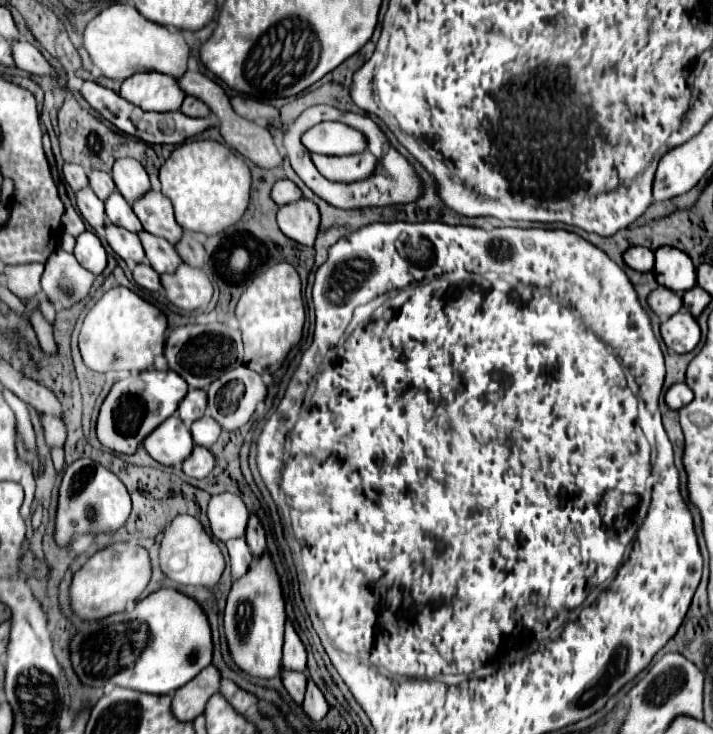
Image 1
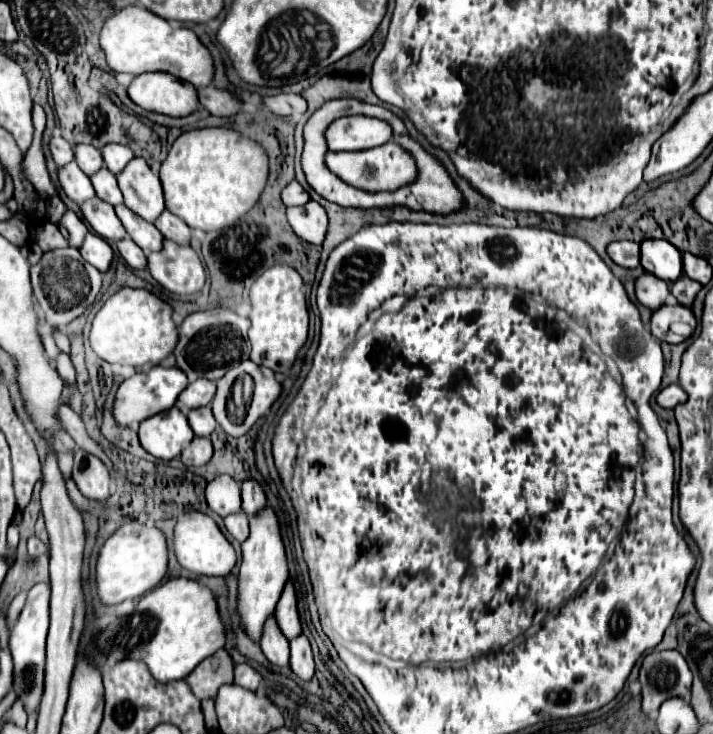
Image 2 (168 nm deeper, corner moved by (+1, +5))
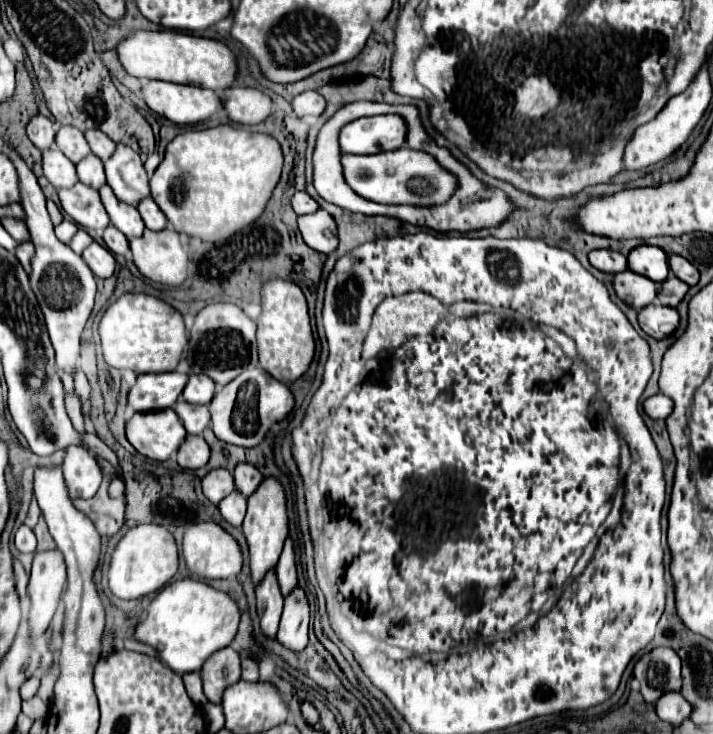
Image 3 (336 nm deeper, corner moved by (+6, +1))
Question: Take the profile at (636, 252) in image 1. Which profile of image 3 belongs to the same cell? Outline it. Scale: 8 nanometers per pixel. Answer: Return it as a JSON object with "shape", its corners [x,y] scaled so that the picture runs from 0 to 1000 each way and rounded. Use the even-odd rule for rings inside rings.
{"shape":[[[857,339],[829,342],[826,356],[832,364],[837,364],[840,369],[849,369],[849,372],[871,372],[879,366],[879,350],[871,347],[868,342],[857,342]]]}

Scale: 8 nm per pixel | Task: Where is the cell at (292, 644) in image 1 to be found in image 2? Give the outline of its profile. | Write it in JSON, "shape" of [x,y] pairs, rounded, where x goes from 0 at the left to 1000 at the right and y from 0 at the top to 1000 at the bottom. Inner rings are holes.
{"shape":[[[407,789],[387,824],[387,846],[390,846],[393,857],[398,860],[401,871],[412,871],[415,865],[424,862],[421,843],[418,843],[418,827],[415,827],[415,805],[412,805],[412,797]]]}

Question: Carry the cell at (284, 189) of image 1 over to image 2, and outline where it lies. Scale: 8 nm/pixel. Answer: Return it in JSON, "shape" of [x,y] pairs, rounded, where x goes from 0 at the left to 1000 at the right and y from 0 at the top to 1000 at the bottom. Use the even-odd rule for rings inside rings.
{"shape":[[[410,247],[398,260],[396,260],[396,274],[401,282],[410,279],[426,279],[435,274],[435,266],[424,257],[424,252],[418,247]]]}

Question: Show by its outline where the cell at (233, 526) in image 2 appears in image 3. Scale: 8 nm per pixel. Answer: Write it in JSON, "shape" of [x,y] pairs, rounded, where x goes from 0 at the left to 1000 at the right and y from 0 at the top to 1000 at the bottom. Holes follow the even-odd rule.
{"shape":[[[335,669],[318,674],[318,680],[313,680],[313,685],[307,685],[307,696],[310,696],[313,707],[318,713],[324,713],[330,721],[335,721],[341,713],[344,691],[346,691],[346,680],[341,680],[341,674],[335,674]]]}

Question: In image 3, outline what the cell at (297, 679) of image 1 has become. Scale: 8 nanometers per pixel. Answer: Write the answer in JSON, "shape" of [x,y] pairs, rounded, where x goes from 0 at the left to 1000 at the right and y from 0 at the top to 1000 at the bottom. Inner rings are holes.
{"shape":[[[386,781],[374,783],[369,797],[358,802],[360,808],[360,838],[366,862],[377,871],[388,868],[388,854],[397,832],[397,813],[391,811],[391,797],[386,794]]]}

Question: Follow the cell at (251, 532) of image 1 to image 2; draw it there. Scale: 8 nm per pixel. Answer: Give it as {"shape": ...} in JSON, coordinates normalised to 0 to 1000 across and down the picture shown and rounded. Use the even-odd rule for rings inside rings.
{"shape":[[[359,653],[339,655],[339,693],[348,702],[362,699],[373,688],[373,674]]]}

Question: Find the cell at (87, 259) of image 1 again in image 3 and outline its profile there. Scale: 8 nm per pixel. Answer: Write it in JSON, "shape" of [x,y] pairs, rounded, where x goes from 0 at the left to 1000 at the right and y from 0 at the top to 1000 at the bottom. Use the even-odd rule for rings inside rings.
{"shape":[[[133,328],[116,342],[114,350],[119,353],[119,358],[125,361],[125,366],[130,369],[133,377],[150,380],[161,369],[161,353],[158,353],[158,347],[147,337],[142,337],[139,331],[133,331]]]}

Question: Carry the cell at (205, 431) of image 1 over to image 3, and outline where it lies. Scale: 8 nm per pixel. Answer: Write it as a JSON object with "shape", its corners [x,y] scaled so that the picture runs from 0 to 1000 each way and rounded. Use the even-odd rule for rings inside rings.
{"shape":[[[251,544],[243,557],[251,565],[251,571],[265,593],[282,593],[285,584],[293,582],[290,552],[265,552],[265,549],[257,549],[257,544]]]}

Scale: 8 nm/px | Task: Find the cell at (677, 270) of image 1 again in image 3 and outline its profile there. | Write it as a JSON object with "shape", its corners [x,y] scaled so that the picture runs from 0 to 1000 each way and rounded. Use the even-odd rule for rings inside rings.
{"shape":[[[896,334],[882,345],[879,356],[885,369],[910,377],[919,386],[927,386],[938,375],[938,353],[927,337]]]}

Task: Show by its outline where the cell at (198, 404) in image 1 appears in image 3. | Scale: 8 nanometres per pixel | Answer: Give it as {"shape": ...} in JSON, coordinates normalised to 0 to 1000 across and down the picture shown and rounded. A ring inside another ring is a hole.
{"shape":[[[268,511],[265,522],[257,530],[257,544],[271,552],[290,552],[299,544],[302,522],[290,511]]]}

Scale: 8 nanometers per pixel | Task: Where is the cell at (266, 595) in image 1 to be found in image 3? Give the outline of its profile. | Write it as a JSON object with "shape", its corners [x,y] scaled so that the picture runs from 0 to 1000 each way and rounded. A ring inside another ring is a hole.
{"shape":[[[369,653],[363,669],[346,680],[346,702],[341,710],[341,729],[349,745],[349,772],[352,772],[352,792],[360,800],[377,778],[388,772],[391,756],[397,751],[397,740],[403,734],[403,691],[400,691],[400,669],[386,653]]]}

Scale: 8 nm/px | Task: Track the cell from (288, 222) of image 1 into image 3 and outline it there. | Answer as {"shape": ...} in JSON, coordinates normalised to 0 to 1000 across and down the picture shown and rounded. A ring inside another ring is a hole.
{"shape":[[[447,285],[442,290],[422,293],[422,296],[417,296],[417,307],[425,320],[425,328],[436,339],[459,347],[473,337],[470,301],[464,298],[464,293],[459,293],[459,287]]]}

